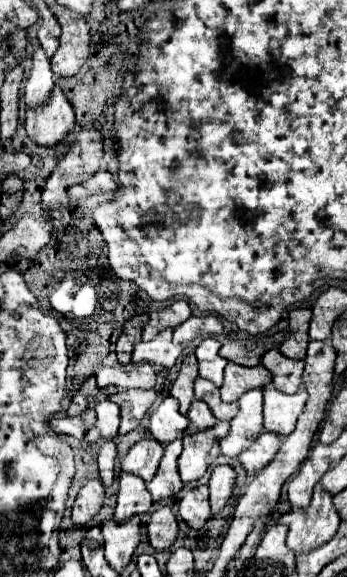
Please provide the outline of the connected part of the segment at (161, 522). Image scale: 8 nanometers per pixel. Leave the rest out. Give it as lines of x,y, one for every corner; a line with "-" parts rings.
161,506
153,512
151,522
147,526
149,542
155,550
167,550
177,538
177,520
169,506

